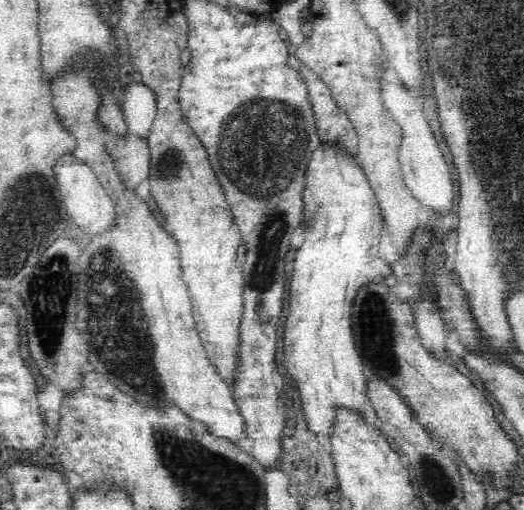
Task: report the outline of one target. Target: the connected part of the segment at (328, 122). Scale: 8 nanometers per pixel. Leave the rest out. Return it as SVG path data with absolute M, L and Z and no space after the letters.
M294 54L288 55L288 64L305 76L308 98L312 104L316 131L320 141L335 139L341 147L345 147L351 155L358 154L358 136L356 130L338 107L333 93L316 74L303 64Z

